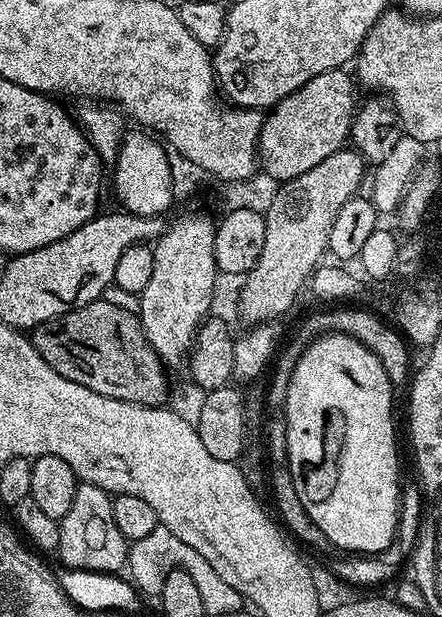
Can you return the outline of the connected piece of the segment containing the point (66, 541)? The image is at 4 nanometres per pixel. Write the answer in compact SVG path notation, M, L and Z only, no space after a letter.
M81 482L75 492L75 500L67 516L59 520L59 548L56 557L61 557L61 566L70 570L90 570L95 573L114 574L124 571L129 557L130 543L125 541L123 532L119 532L119 524L115 524L113 498L104 490L90 482Z

